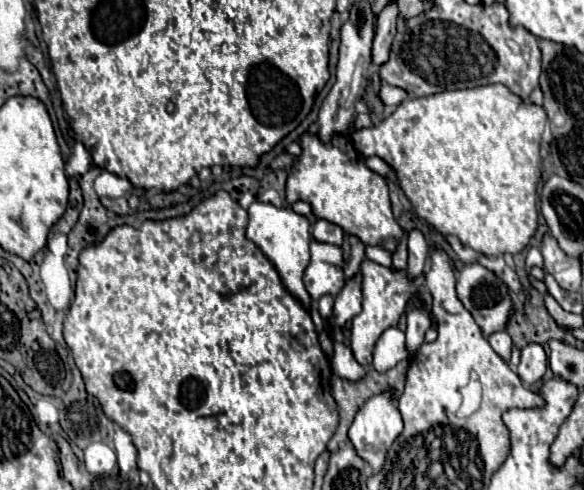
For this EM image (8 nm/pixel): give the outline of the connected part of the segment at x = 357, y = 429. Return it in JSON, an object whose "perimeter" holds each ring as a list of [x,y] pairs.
{"perimeter":[[[383,392],[379,396],[373,396],[369,398],[363,408],[357,412],[351,428],[349,428],[349,440],[353,442],[357,454],[361,458],[365,458],[371,468],[373,468],[373,474],[377,474],[381,468],[383,468],[383,462],[385,462],[385,456],[387,456],[387,450],[391,448],[391,444],[395,442],[395,438],[403,432],[403,420],[401,420],[401,414],[399,410],[393,406],[391,402],[391,392]]]}

